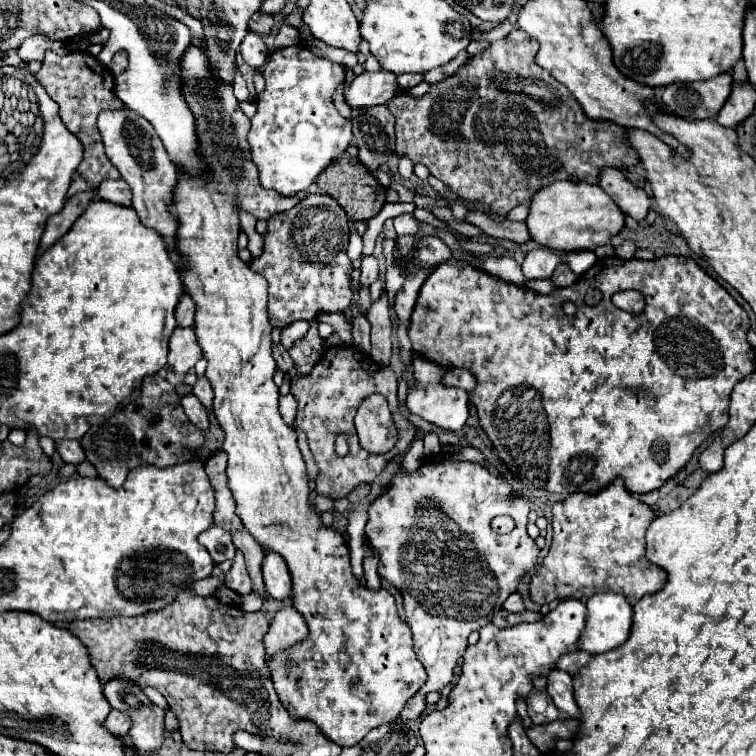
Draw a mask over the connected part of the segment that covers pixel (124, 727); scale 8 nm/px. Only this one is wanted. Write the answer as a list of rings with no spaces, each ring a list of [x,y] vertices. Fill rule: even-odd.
[[[113,709],[113,711],[107,715],[107,719],[105,719],[105,729],[111,731],[113,735],[117,735],[117,737],[125,737],[127,731],[129,731],[129,727],[131,727],[131,721],[129,721],[129,717],[127,717],[125,713],[121,713],[121,711],[115,711],[115,709]]]

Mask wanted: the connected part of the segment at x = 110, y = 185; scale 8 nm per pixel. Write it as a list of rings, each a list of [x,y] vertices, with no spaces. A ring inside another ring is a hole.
[[[125,179],[103,181],[97,191],[99,191],[99,197],[105,201],[125,205],[125,207],[131,205],[131,191],[129,191],[129,185],[125,183]]]

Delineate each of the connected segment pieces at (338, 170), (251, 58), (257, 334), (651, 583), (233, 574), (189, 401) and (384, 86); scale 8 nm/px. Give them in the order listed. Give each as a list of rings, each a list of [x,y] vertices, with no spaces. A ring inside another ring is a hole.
[[[341,155],[337,157],[319,177],[317,177],[319,187],[331,195],[333,199],[337,199],[337,203],[341,203],[341,207],[347,211],[351,221],[367,221],[371,217],[375,217],[383,203],[385,203],[385,187],[375,179],[375,175],[355,157]]]
[[[249,33],[241,43],[241,57],[249,67],[259,69],[267,61],[267,47],[263,39],[259,35]]]
[[[189,45],[181,57],[181,79],[181,95],[195,115],[199,153],[207,165],[207,175],[189,175],[187,171],[179,169],[179,179],[173,187],[173,201],[169,211],[179,223],[175,235],[175,249],[181,257],[179,273],[187,293],[197,303],[195,335],[199,347],[205,353],[205,359],[209,361],[205,377],[209,379],[215,393],[215,417],[225,431],[223,451],[229,455],[229,489],[237,501],[237,515],[253,539],[257,539],[263,549],[281,553],[287,561],[293,579],[295,609],[305,617],[309,625],[309,637],[303,643],[277,653],[267,661],[267,665],[271,669],[277,695],[291,715],[313,721],[325,737],[341,747],[357,745],[371,729],[399,717],[405,703],[425,685],[427,673],[413,653],[411,629],[399,617],[393,595],[385,589],[369,591],[353,577],[349,565],[349,549],[341,533],[333,527],[325,527],[321,517],[311,511],[307,471],[297,447],[297,433],[283,423],[279,413],[279,389],[273,383],[277,365],[271,355],[273,327],[267,319],[269,283],[265,283],[265,277],[257,275],[237,255],[237,237],[241,233],[239,215],[245,211],[255,219],[269,219],[273,213],[291,209],[299,199],[277,195],[277,191],[263,189],[261,183],[257,183],[257,167],[253,167],[253,159],[249,159],[247,141],[251,119],[241,111],[241,105],[233,95],[233,85],[221,83],[209,75],[209,59],[199,45]]]
[[[617,477],[609,487],[595,495],[585,493],[573,493],[563,501],[557,501],[553,505],[553,543],[543,559],[543,565],[531,575],[531,587],[529,593],[535,603],[545,605],[553,599],[567,599],[575,591],[581,591],[585,597],[597,595],[597,593],[623,593],[631,605],[635,605],[643,595],[655,593],[665,585],[665,571],[657,567],[655,563],[649,563],[645,559],[645,533],[649,529],[649,523],[657,517],[657,509],[643,503],[641,499],[633,497],[623,479]]]
[[[237,551],[235,559],[233,559],[233,567],[231,571],[225,575],[225,585],[241,595],[245,593],[251,593],[251,581],[249,581],[249,575],[247,575],[247,569],[245,569],[245,557],[241,551]]]
[[[187,395],[183,397],[183,409],[185,409],[185,415],[189,417],[191,423],[197,423],[199,429],[207,429],[209,427],[209,421],[207,421],[207,413],[203,409],[203,405],[199,403],[199,399],[195,395]]]
[[[379,69],[375,73],[365,71],[357,75],[345,91],[345,99],[351,107],[373,107],[389,103],[397,93],[397,77],[391,71]]]

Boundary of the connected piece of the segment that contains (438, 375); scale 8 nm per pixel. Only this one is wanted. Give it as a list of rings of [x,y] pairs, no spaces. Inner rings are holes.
[[[415,355],[413,357],[413,385],[407,391],[407,407],[411,409],[411,413],[419,415],[421,419],[427,419],[441,429],[455,431],[459,435],[461,447],[467,447],[463,427],[469,419],[469,393],[465,389],[443,385],[445,373],[447,369],[441,367],[439,363],[433,363],[421,355]]]

